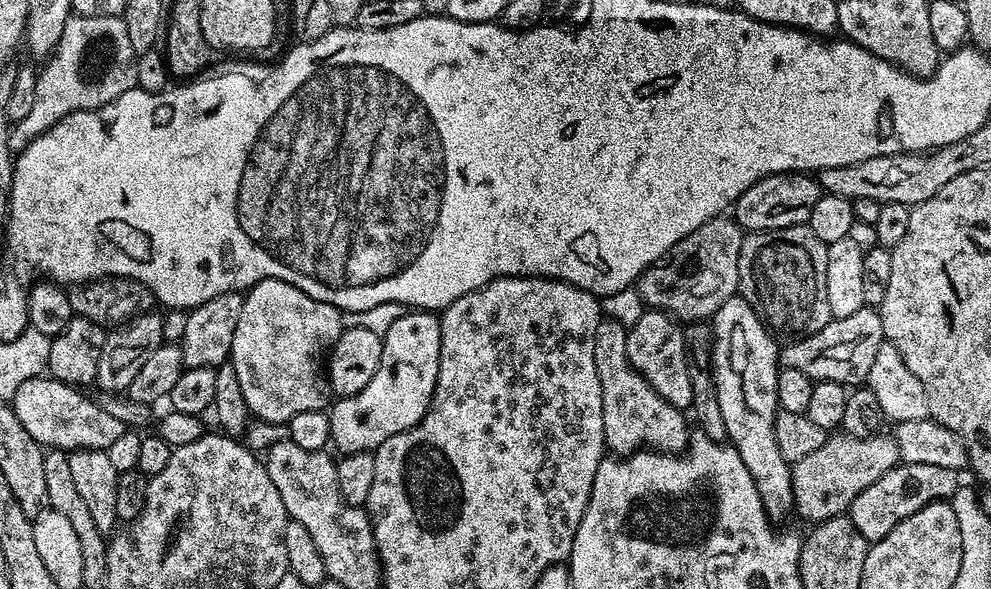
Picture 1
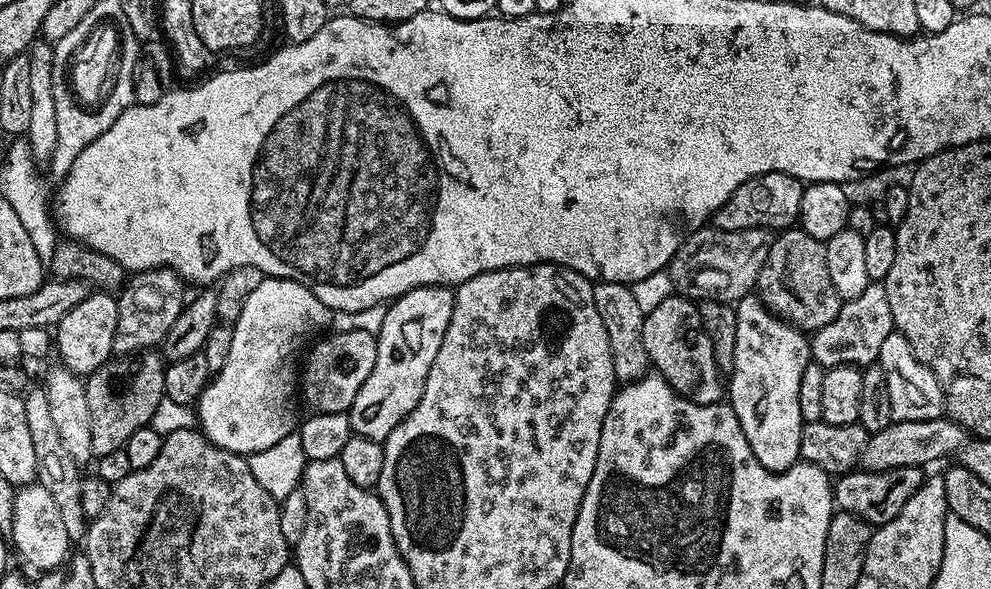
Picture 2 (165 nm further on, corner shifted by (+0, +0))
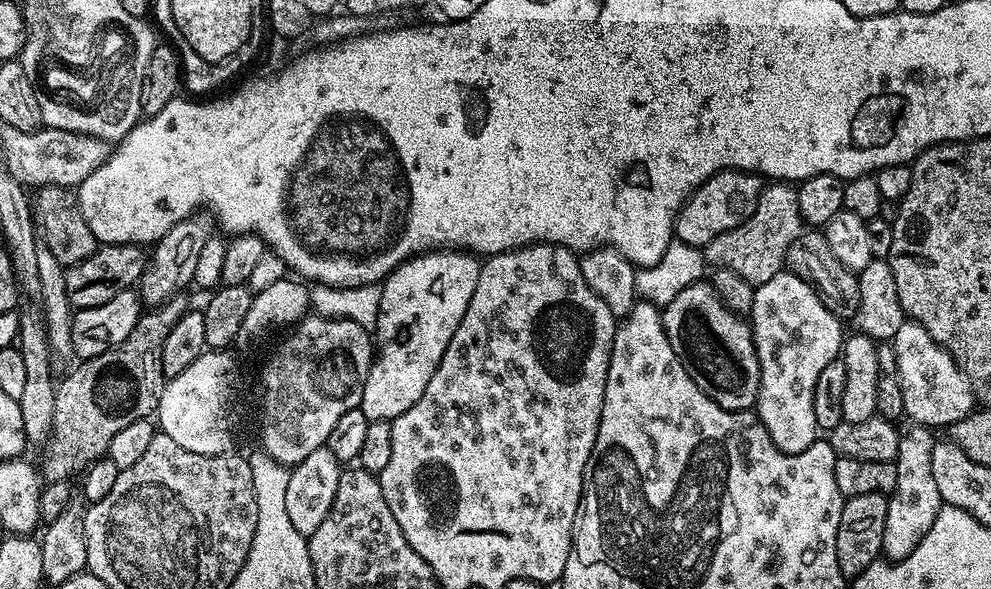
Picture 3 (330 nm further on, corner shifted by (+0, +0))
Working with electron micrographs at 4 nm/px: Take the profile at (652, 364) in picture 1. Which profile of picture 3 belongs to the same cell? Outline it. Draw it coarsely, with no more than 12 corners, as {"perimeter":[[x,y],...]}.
{"perimeter":[[708,282],[663,305],[666,338],[698,390],[751,409],[749,321]]}

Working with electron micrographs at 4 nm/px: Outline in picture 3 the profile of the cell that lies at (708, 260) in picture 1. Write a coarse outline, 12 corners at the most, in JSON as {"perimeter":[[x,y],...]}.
{"perimeter":[[772,182],[746,222],[702,250],[753,286],[785,267],[805,222],[796,188]]}

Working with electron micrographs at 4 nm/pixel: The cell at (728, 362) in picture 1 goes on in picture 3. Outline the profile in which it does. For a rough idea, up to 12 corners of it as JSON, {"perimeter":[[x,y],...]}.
{"perimeter":[[782,270],[755,285],[754,411],[774,446],[818,438],[814,386],[846,332]]}

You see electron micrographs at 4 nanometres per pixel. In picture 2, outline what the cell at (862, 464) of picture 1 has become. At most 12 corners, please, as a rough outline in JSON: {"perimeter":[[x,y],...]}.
{"perimeter":[[947,415],[869,435],[859,467],[924,468],[966,443]]}

